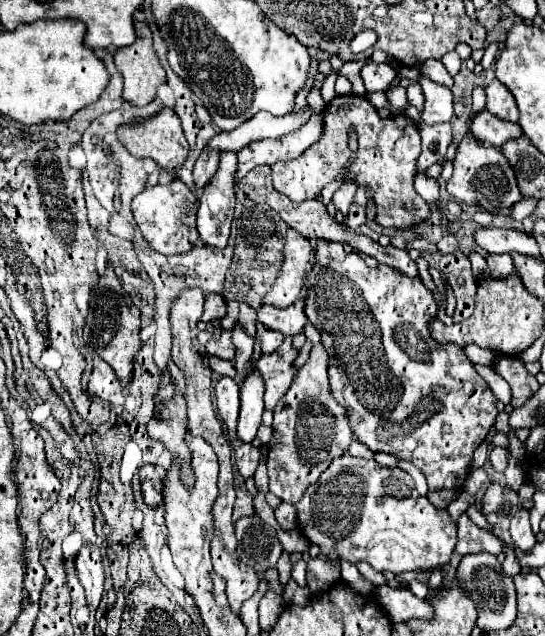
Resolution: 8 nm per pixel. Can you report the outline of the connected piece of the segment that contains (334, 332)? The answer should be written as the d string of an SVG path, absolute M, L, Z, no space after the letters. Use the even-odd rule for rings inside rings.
M319 241L317 265L307 277L311 287L307 291L305 313L321 331L321 343L329 353L331 393L347 409L355 437L371 451L383 451L417 465L427 477L431 491L441 491L443 487L459 491L467 481L473 451L487 439L495 423L497 399L485 379L475 373L463 349L457 349L457 345L431 345L429 323L437 315L431 291L425 289L419 277L405 277L401 271L381 265L355 249L341 261L329 259L327 263L327 241ZM389 395L401 397L393 411L383 413L383 397Z

